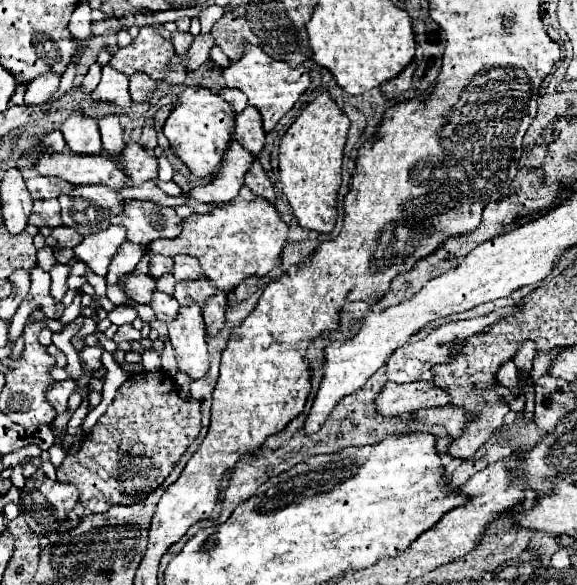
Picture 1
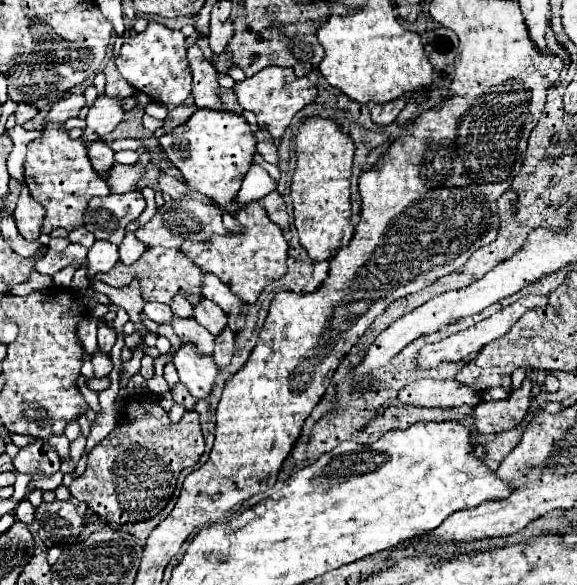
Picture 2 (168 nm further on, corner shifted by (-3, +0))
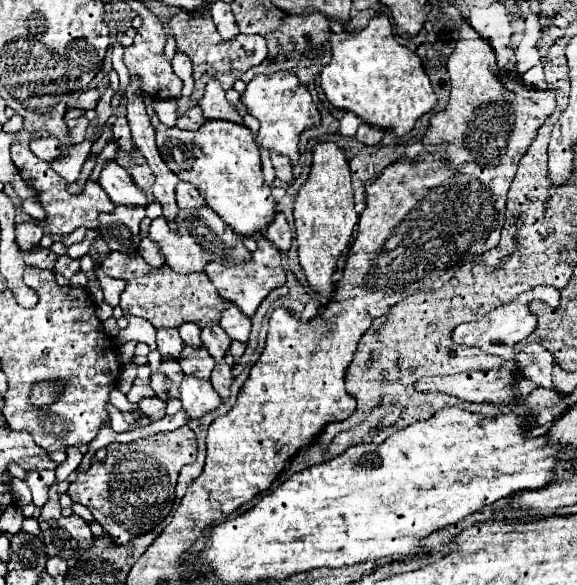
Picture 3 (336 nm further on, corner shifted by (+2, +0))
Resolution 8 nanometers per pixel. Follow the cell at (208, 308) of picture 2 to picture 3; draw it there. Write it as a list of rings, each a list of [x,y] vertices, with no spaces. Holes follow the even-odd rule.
[[[220,325],[214,327],[204,327],[202,329],[202,341],[206,351],[216,359],[216,363],[222,361],[222,357],[226,357],[228,349],[230,349],[230,337],[224,333],[224,329]]]

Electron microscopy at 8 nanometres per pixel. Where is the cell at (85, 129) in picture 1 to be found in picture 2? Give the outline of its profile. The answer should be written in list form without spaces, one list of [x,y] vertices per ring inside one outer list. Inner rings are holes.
[[[101,139],[91,141],[91,143],[87,145],[87,155],[89,155],[89,159],[91,159],[93,169],[95,169],[99,175],[105,175],[107,169],[115,163],[115,161],[113,161],[113,149],[111,149],[105,141],[101,141]]]

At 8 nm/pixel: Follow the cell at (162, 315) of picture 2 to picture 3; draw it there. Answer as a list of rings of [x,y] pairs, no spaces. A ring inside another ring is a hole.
[[[160,329],[156,333],[156,339],[158,339],[158,351],[162,355],[162,361],[170,361],[170,359],[178,361],[184,349],[184,341],[176,329]]]

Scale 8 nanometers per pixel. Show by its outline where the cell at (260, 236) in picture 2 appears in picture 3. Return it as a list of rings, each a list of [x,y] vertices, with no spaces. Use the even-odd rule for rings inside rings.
[[[256,235],[256,241],[258,241],[258,249],[252,253],[252,261],[248,261],[244,265],[236,265],[236,267],[228,267],[228,269],[220,263],[208,263],[206,265],[206,275],[210,277],[212,285],[218,289],[222,299],[238,305],[238,309],[248,317],[252,317],[256,313],[262,299],[272,289],[282,287],[286,283],[286,273],[284,273],[284,267],[282,267],[280,251],[262,235]]]

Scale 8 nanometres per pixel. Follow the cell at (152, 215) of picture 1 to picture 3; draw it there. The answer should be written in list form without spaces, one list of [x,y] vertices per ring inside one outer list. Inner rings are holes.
[[[210,207],[184,209],[178,215],[178,233],[170,231],[164,217],[158,217],[150,225],[148,237],[160,243],[160,251],[168,261],[168,267],[176,273],[204,271],[208,261],[218,261],[220,265],[242,265],[250,261],[250,251],[244,247],[242,237],[238,237]]]

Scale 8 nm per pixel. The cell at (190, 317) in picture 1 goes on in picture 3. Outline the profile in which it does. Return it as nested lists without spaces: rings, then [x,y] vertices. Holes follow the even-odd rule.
[[[184,377],[180,385],[180,401],[188,419],[200,419],[206,413],[218,409],[222,403],[212,383],[200,381],[196,377]]]

